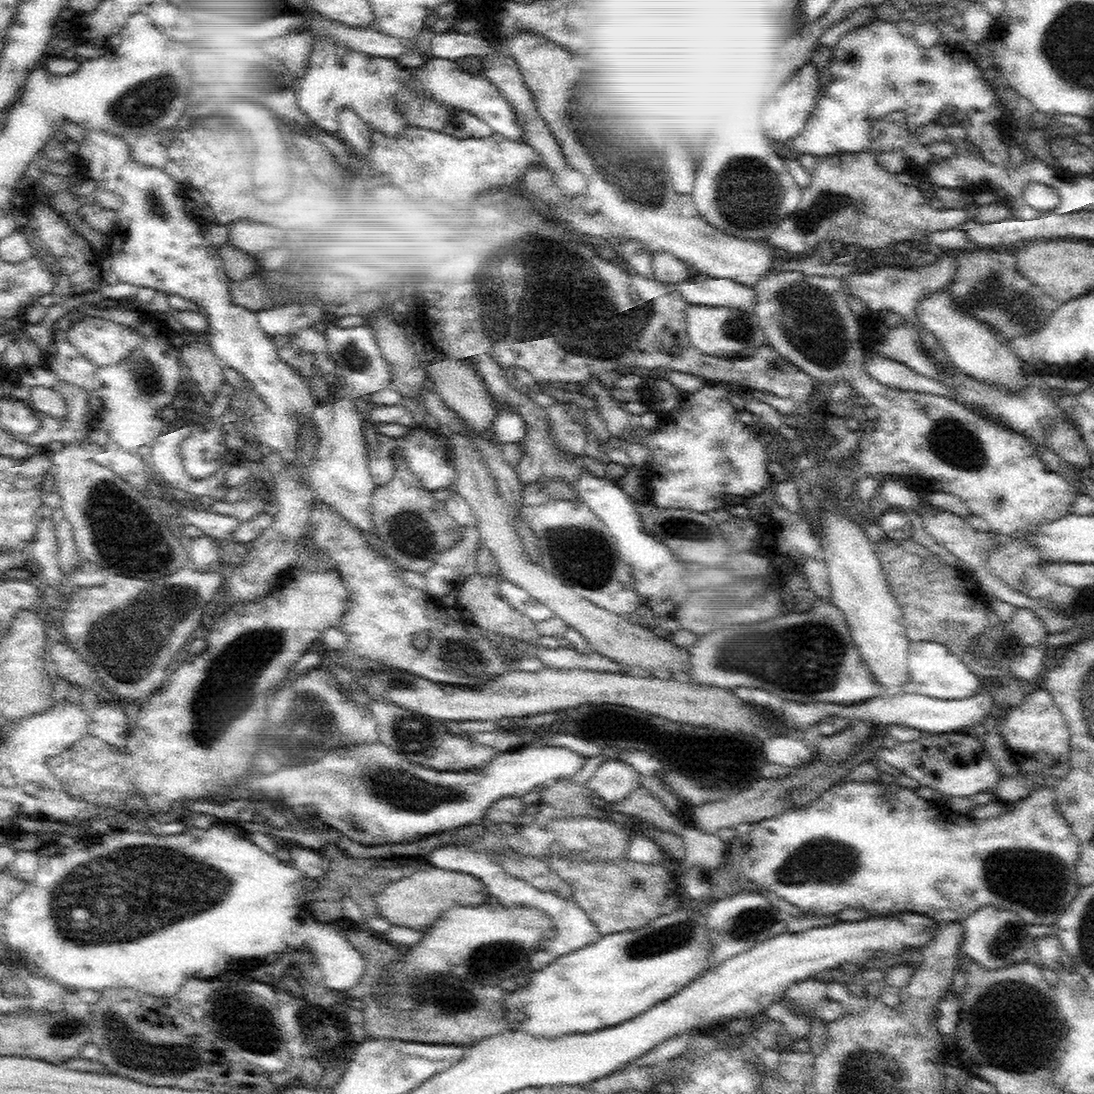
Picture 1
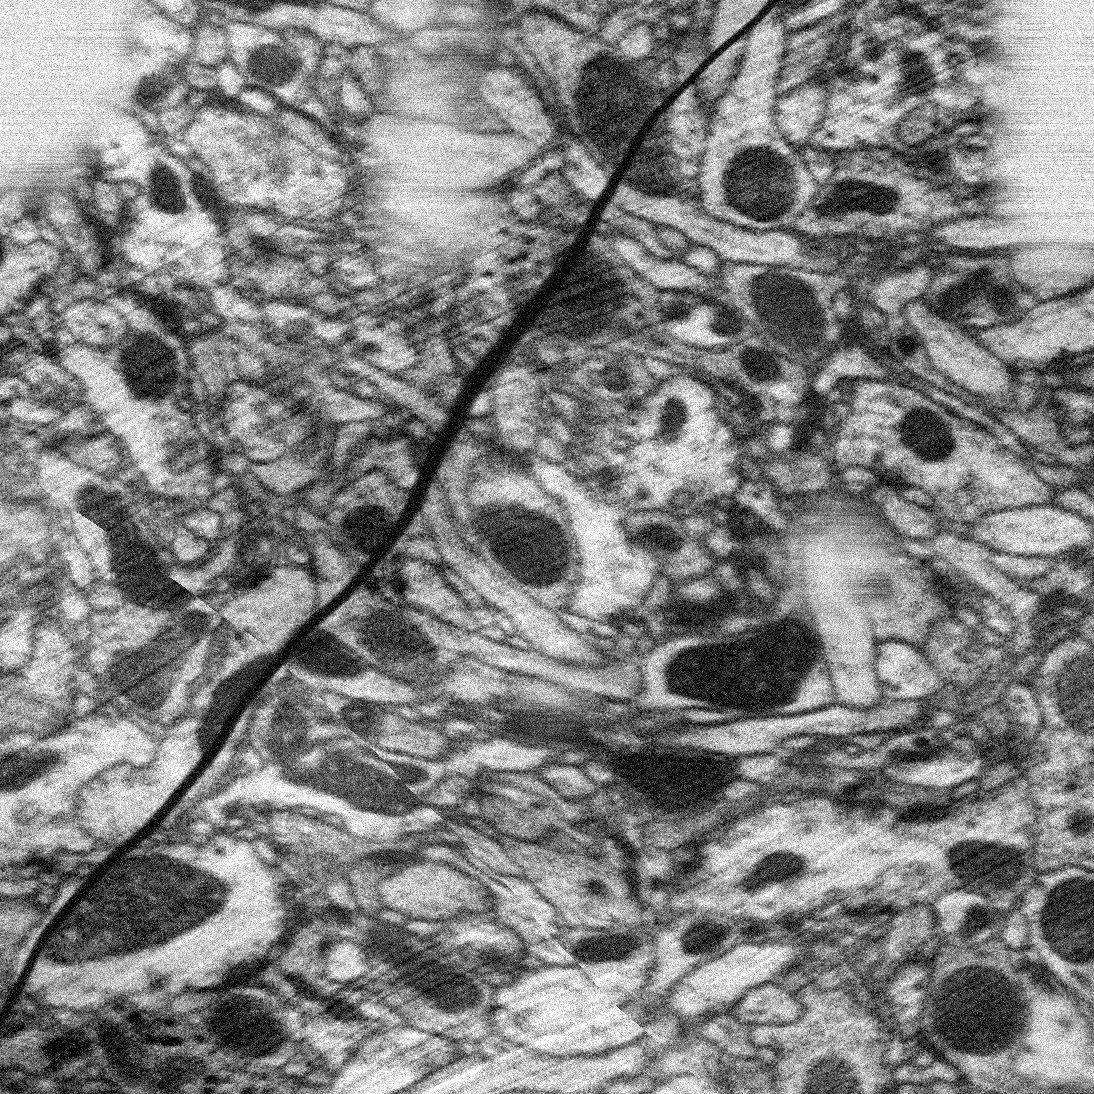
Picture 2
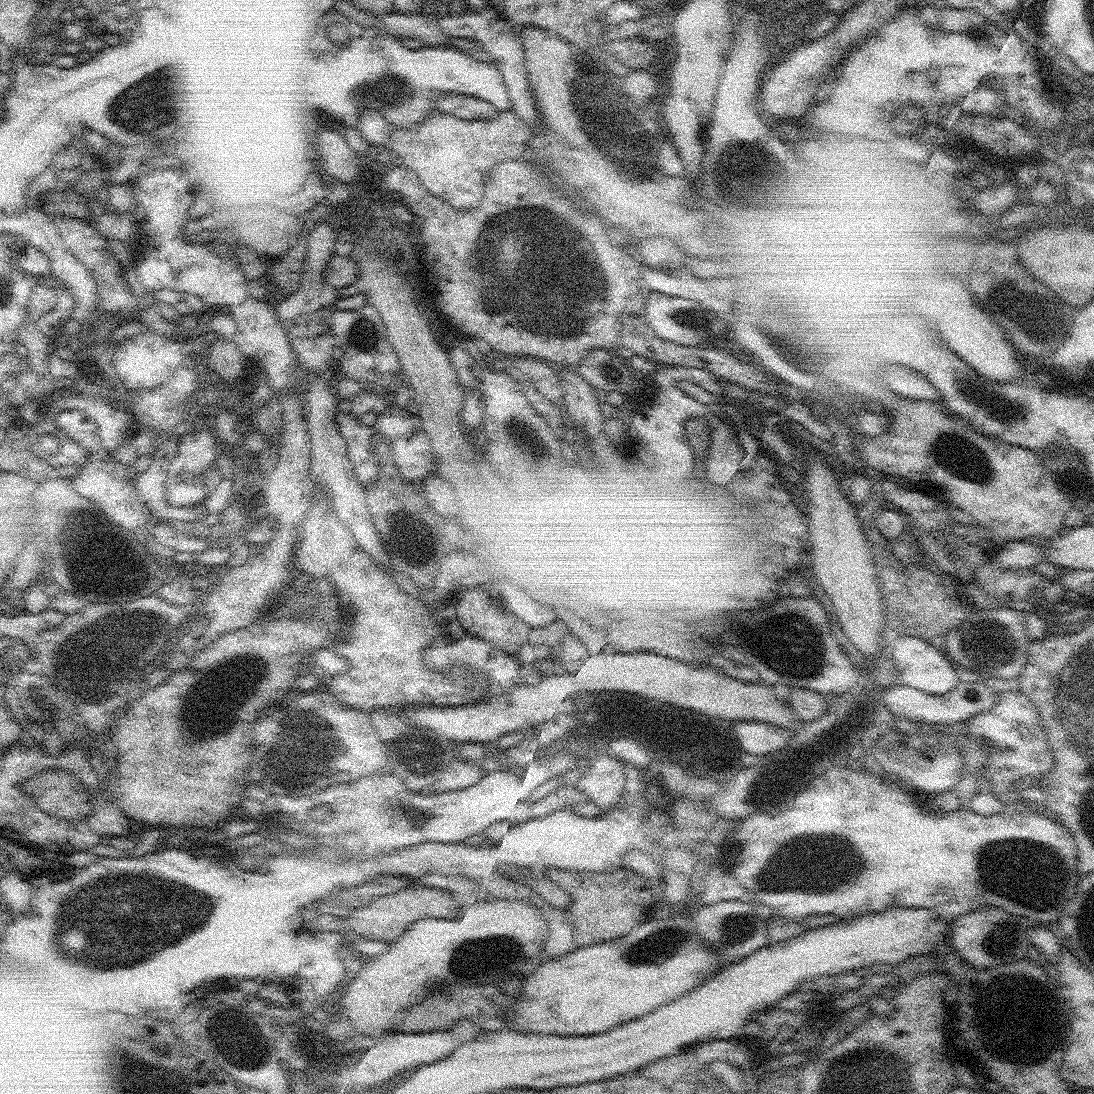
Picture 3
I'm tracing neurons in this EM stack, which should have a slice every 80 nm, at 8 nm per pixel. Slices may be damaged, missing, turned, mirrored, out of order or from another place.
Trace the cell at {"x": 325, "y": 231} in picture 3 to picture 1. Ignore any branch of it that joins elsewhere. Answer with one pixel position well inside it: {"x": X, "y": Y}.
{"x": 290, "y": 320}

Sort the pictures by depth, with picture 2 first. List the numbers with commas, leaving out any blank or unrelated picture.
2, 1, 3

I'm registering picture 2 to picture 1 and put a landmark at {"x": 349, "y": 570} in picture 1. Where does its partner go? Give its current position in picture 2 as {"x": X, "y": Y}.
{"x": 315, "y": 567}

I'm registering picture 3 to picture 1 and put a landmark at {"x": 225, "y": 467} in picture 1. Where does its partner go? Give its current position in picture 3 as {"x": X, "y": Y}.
{"x": 215, "y": 489}

